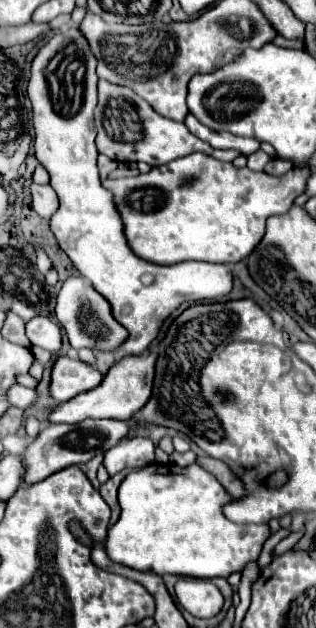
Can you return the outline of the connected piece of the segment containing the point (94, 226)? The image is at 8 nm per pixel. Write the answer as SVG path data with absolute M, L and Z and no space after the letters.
M78 27L68 29L66 33L56 33L34 57L32 61L32 73L28 83L28 97L32 101L34 109L34 149L36 159L44 165L44 169L50 173L50 185L58 193L60 209L52 215L50 227L52 233L60 245L60 249L72 259L74 267L96 287L98 293L102 293L110 305L116 321L124 325L130 333L128 341L116 351L116 357L124 355L140 355L148 349L148 345L158 337L162 323L182 305L188 301L204 301L204 299L220 299L230 293L232 289L232 271L228 265L214 265L204 261L182 261L174 265L156 265L150 261L144 261L136 257L136 253L130 249L126 235L124 235L124 223L116 209L114 195L100 183L98 167L96 167L96 129L94 129L94 107L96 107L96 57L92 57L92 51L88 49L88 41L84 41L84 35L78 31Z

